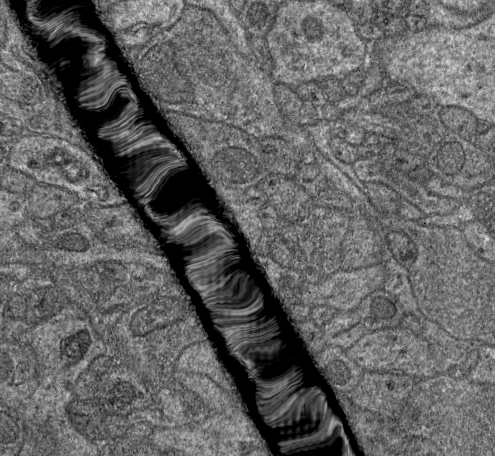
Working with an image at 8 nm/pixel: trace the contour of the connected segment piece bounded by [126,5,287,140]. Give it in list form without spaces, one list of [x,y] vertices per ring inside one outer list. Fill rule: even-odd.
[[[187,5],[183,10],[182,15],[173,26],[159,32],[146,44],[134,50],[133,58],[126,70],[126,75],[141,101],[153,113],[177,114],[203,121],[226,124],[238,128],[258,140],[269,137],[279,137],[282,132],[282,128],[287,125],[276,104],[274,96],[275,83],[270,78],[270,74],[264,72],[259,66],[257,66],[256,63],[250,63],[248,59],[242,56],[230,41],[219,21],[211,12],[205,9]]]

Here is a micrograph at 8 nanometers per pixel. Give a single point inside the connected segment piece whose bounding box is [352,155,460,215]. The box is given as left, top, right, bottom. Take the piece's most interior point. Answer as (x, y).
(372, 169)

